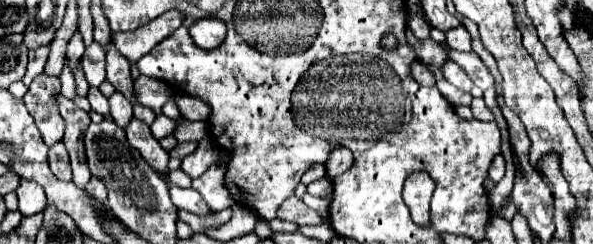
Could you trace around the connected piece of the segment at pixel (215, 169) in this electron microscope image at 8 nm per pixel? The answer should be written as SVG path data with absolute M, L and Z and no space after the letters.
M214 163L200 177L194 179L194 189L204 197L204 201L212 211L222 211L234 205L230 191L224 187L224 171L226 165Z

